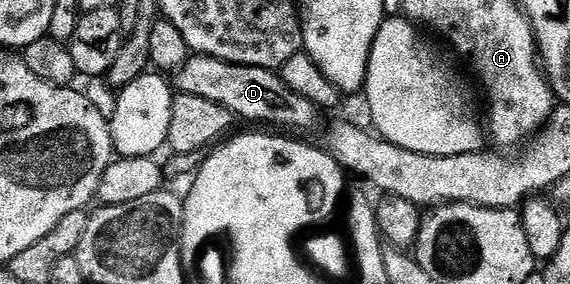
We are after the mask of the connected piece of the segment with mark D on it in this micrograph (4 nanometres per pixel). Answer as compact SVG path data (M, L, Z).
M191 55L190 61L179 72L173 73L172 84L178 92L184 94L196 94L196 98L208 98L208 102L216 102L224 106L229 112L233 112L239 121L251 120L254 126L266 126L262 124L275 124L275 129L290 130L295 128L298 132L306 132L318 124L320 110L308 98L300 98L296 90L288 90L284 86L281 75L277 71L256 66L244 66L243 64L229 64L211 56Z

